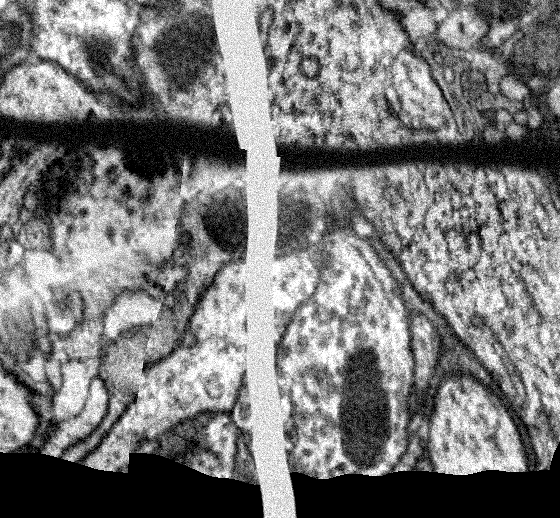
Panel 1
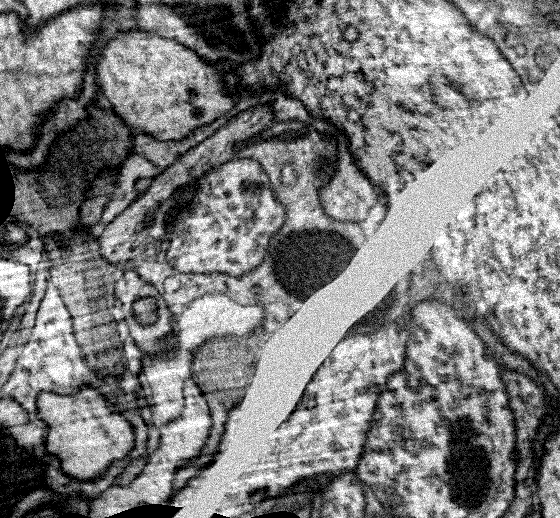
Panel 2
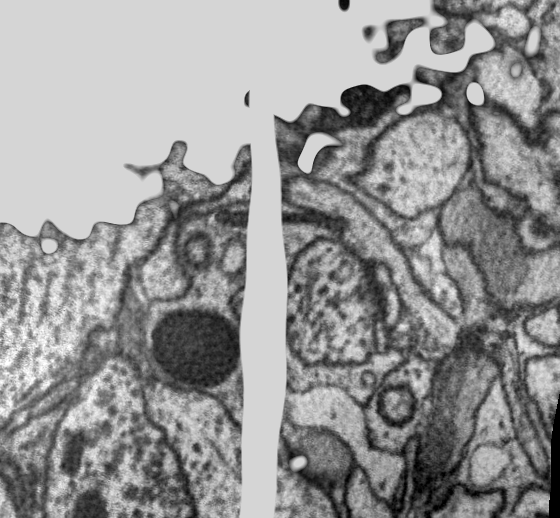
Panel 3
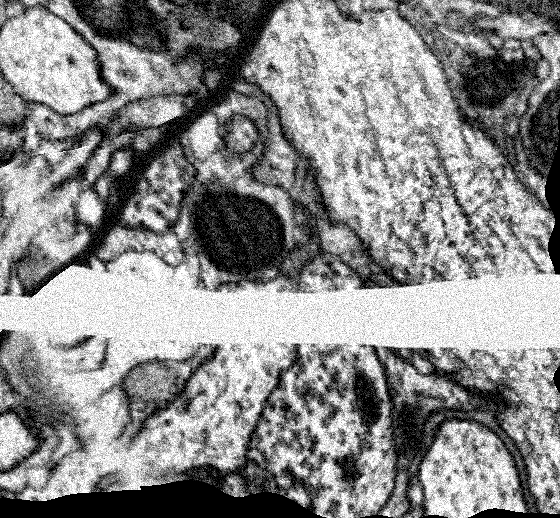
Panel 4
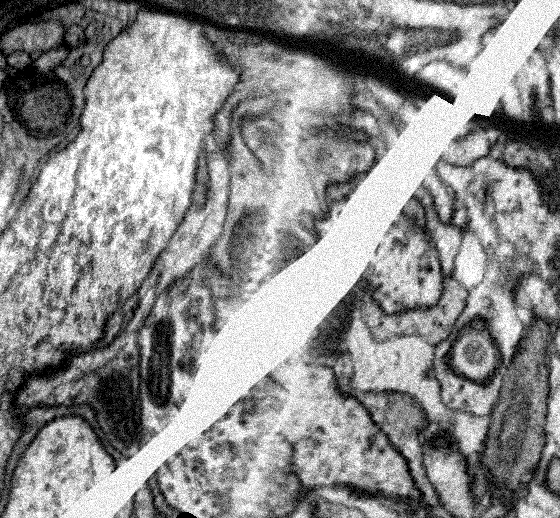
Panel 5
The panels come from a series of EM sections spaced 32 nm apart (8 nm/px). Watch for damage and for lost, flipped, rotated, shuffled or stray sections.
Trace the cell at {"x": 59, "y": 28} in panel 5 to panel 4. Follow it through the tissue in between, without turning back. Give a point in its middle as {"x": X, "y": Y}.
{"x": 507, "y": 25}

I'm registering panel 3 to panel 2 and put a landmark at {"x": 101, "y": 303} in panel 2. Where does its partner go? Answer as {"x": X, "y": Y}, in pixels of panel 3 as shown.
{"x": 444, "y": 397}

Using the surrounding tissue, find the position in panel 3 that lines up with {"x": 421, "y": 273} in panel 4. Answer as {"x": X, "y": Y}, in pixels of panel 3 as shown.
{"x": 23, "y": 383}

